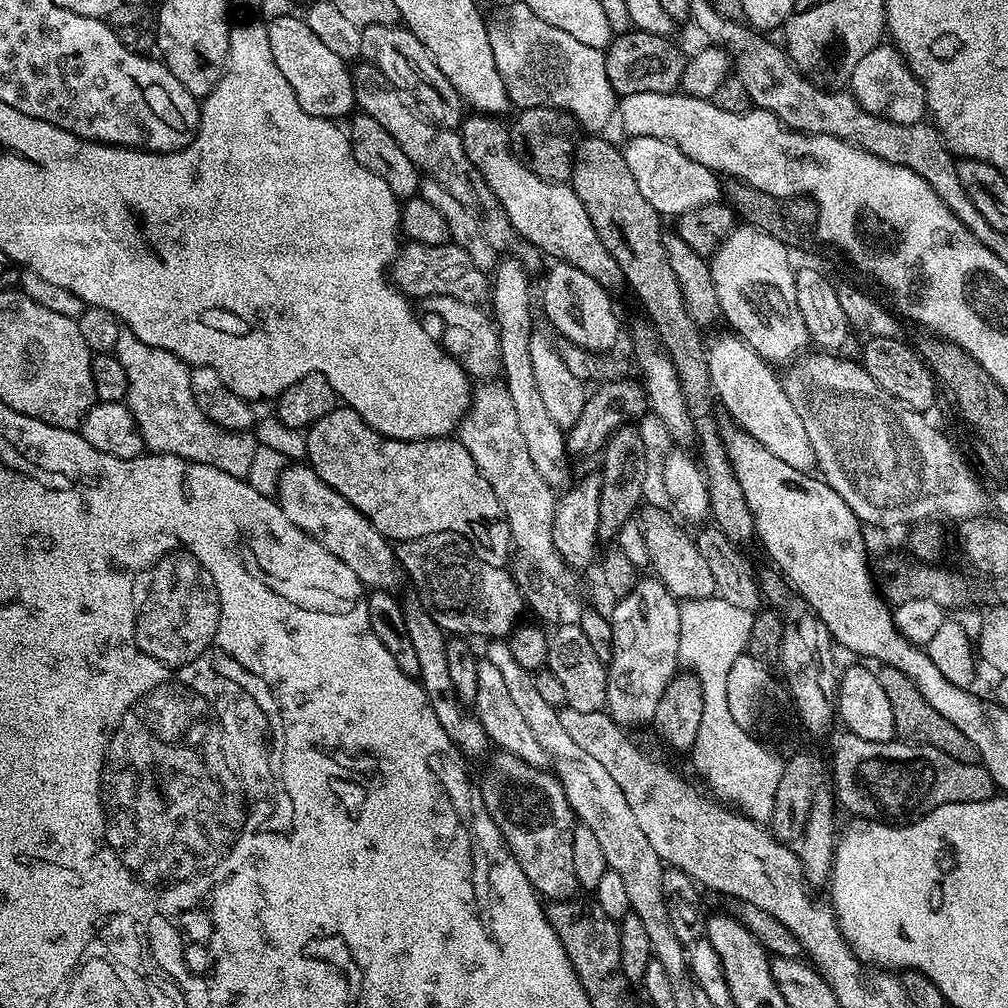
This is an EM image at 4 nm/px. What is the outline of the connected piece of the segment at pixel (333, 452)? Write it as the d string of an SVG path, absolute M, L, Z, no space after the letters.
M337 406L326 418L318 418L307 429L304 448L308 451L306 463L313 468L346 502L353 504L359 512L388 539L389 542L413 540L426 534L456 532L470 541L475 554L482 562L490 562L495 568L505 567L509 563L514 545L506 514L484 475L478 470L470 450L460 444L456 438L438 440L387 440L375 432L353 408Z

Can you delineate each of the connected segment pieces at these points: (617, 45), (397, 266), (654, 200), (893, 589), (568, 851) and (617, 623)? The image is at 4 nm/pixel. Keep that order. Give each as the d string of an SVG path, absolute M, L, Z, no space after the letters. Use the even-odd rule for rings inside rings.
M639 30L619 33L604 52L606 78L610 78L610 86L617 97L643 92L662 94L677 91L678 61L681 56L672 42L669 37ZM676 59L678 59L677 64Z
M451 242L442 246L405 243L392 261L390 279L409 298L448 295L450 298L458 298L461 302L480 306L490 296L489 273L474 266L474 258L470 258L465 248Z
M633 136L627 141L628 145L623 145L622 151L626 158L626 166L630 166L630 174L634 174L634 182L638 182L638 190L642 190L642 198L646 198L646 202L650 202L650 206L654 206L654 210L660 213L664 218L675 218L686 214L686 210L694 210L698 206L706 206L707 204L715 204L722 196L722 180L715 172L711 172L706 166L702 166L702 162L694 162L694 158L686 158L686 154L682 154L682 150L678 150L678 146L674 146L670 142L666 142L662 138L650 138L649 136Z
M886 554L874 566L876 580L885 601L892 606L899 606L910 601L928 600L945 612L966 610L978 603L984 592L972 581L952 570L942 570L938 564L915 562L909 557L898 554Z
M503 750L487 761L488 769L478 780L480 797L498 830L508 843L512 857L522 866L541 897L568 902L578 892L574 874L574 817L560 781L551 771L532 768L522 758Z
M655 578L637 579L630 590L630 594L619 597L615 601L616 609L610 612L612 621L612 660L608 664L608 689L606 711L617 724L651 725L654 714L658 710L658 701L666 691L668 683L676 677L680 655L678 642L680 641L680 604L676 597L671 596L666 586Z

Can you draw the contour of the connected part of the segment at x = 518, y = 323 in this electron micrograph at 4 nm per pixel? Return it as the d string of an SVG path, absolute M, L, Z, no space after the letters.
M508 320L508 324L497 326L502 360L502 380L507 392L513 399L517 411L518 426L525 439L526 450L534 463L534 468L543 480L554 490L567 489L572 482L570 478L570 457L567 450L565 431L558 427L554 418L547 413L547 407L539 396L538 384L534 377L534 368L530 359L530 338L534 320Z

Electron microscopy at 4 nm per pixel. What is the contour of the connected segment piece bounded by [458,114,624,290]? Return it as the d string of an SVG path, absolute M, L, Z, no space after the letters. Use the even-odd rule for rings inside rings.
M472 114L461 123L458 131L466 158L470 158L477 174L484 179L494 198L498 198L516 235L540 249L545 257L553 256L553 261L578 266L578 270L590 274L603 288L612 290L615 284L623 285L624 275L618 262L614 262L610 250L602 246L602 238L598 238L598 230L594 230L594 222L590 222L590 214L586 214L586 206L582 206L582 198L574 194L571 183L551 184L538 178L538 174L531 172L512 153L508 128L500 123L495 116Z

